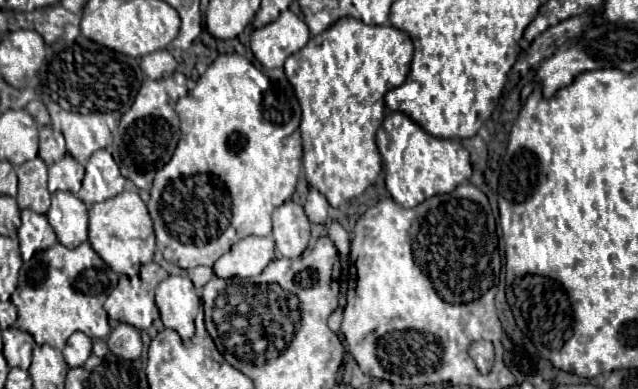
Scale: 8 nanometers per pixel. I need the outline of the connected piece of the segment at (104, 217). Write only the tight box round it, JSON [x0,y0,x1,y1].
[89,190,155,278]

